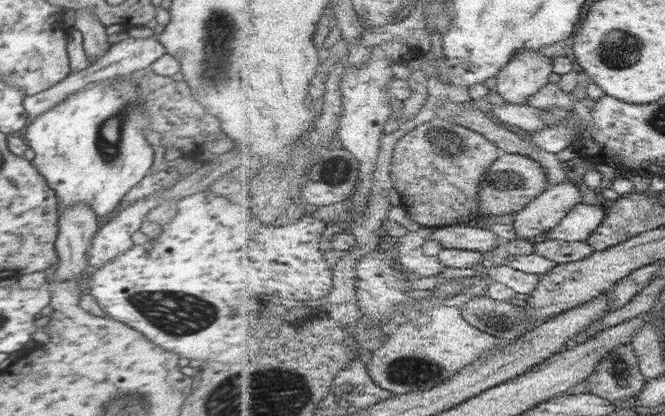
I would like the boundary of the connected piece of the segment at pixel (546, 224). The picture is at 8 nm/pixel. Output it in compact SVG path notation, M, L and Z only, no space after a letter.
M576 181L550 186L534 202L516 214L514 226L520 238L529 239L556 228L584 200Z

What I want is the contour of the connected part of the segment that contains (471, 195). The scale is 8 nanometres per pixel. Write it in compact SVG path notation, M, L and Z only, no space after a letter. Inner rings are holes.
M428 122L428 124L420 125L416 127L412 132L404 135L397 143L397 146L394 150L394 159L393 159L393 168L391 171L391 176L393 182L395 183L395 188L398 189L402 196L402 204L404 208L408 211L409 214L412 215L412 219L417 221L422 227L430 227L434 228L442 228L443 226L450 226L451 224L462 224L465 222L470 222L470 220L476 220L478 216L483 215L482 203L481 203L481 190L483 189L483 182L486 175L488 175L488 171L494 167L495 162L501 157L503 151L499 148L494 141L491 141L489 138L486 138L480 132L476 132L476 130L470 130L470 128L464 128L462 124L436 124L436 126L432 126L434 128L434 142L432 142L432 138L428 138L428 134L430 134L430 128L432 126L432 122ZM454 144L458 144L460 146L460 150L456 152L456 154L460 154L460 152L464 152L462 156L452 156L452 152L454 152Z

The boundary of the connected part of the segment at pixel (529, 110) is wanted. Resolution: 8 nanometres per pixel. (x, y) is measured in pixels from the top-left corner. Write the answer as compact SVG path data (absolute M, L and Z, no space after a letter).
M505 103L502 107L492 106L494 116L500 121L526 131L544 130L549 127L545 119L545 110L528 105Z

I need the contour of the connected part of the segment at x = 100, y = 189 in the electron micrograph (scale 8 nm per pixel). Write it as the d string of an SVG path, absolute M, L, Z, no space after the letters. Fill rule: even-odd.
M129 75L122 76L122 81L118 84L112 84L107 79L75 87L72 95L30 121L26 138L29 148L34 150L32 165L38 168L37 171L56 193L58 209L83 202L89 204L95 216L106 218L126 193L149 174L155 160L154 150L150 146L154 141L151 129L148 128L150 123L147 112L143 110L143 101L138 95L138 85L132 85Z

